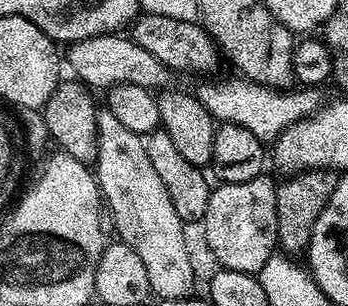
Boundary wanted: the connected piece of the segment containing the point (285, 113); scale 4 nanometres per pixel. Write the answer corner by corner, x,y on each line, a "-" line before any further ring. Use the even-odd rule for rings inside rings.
244,77
236,78
207,84
199,91
200,101
213,114
214,120
243,125
243,129
251,129
251,133
263,141
276,141
286,127
312,115
323,103
321,91
317,89
281,90
251,83

